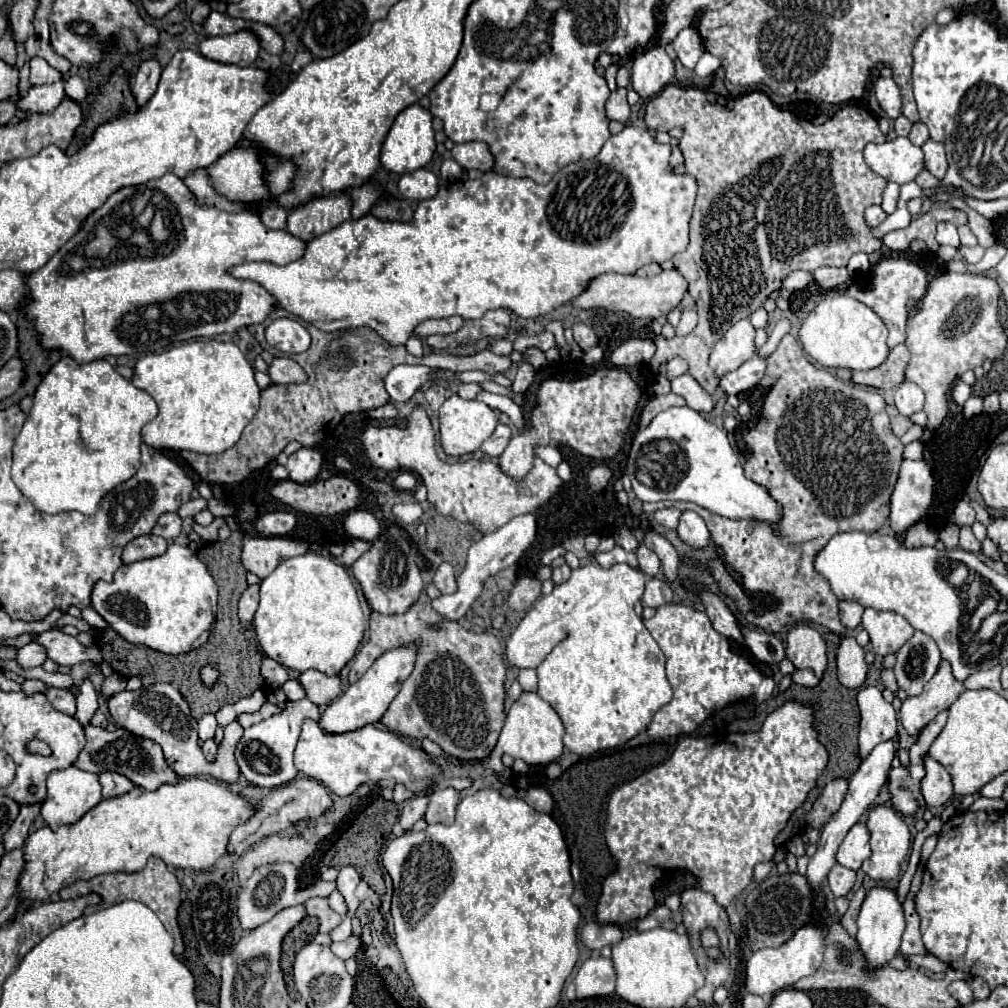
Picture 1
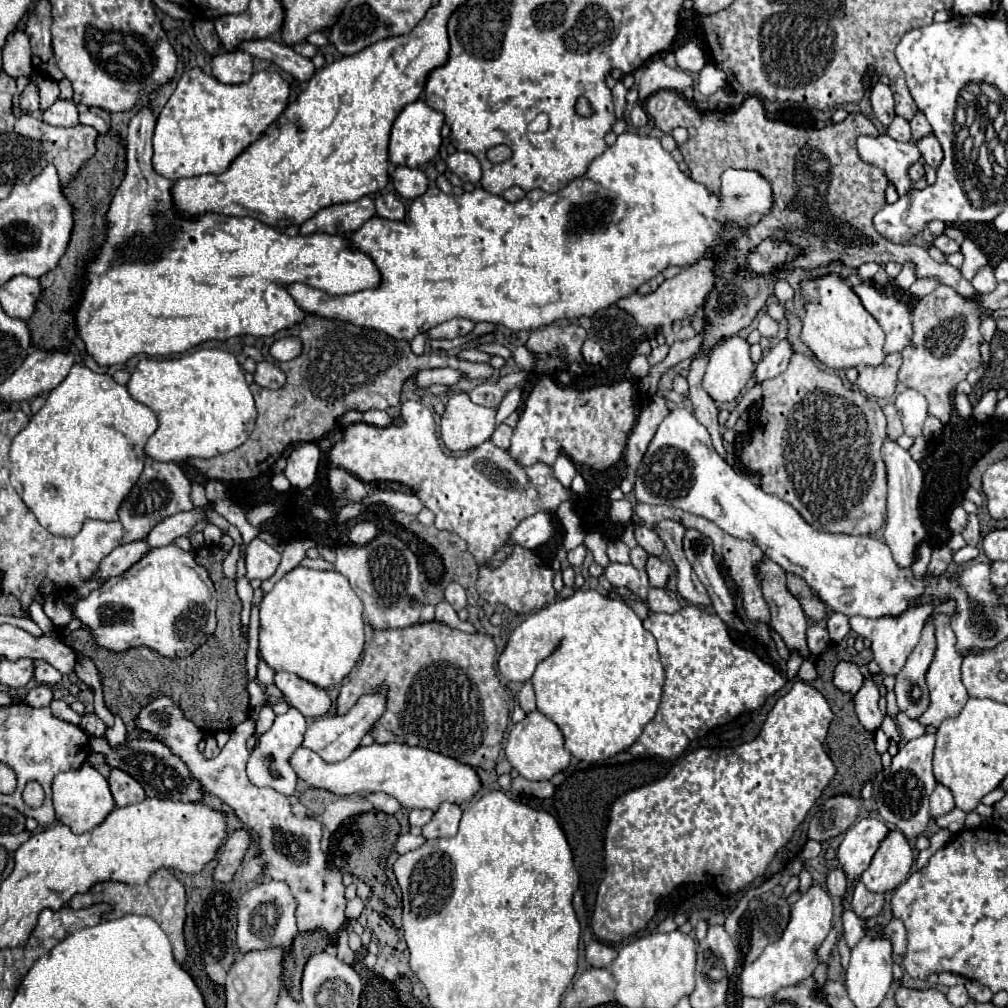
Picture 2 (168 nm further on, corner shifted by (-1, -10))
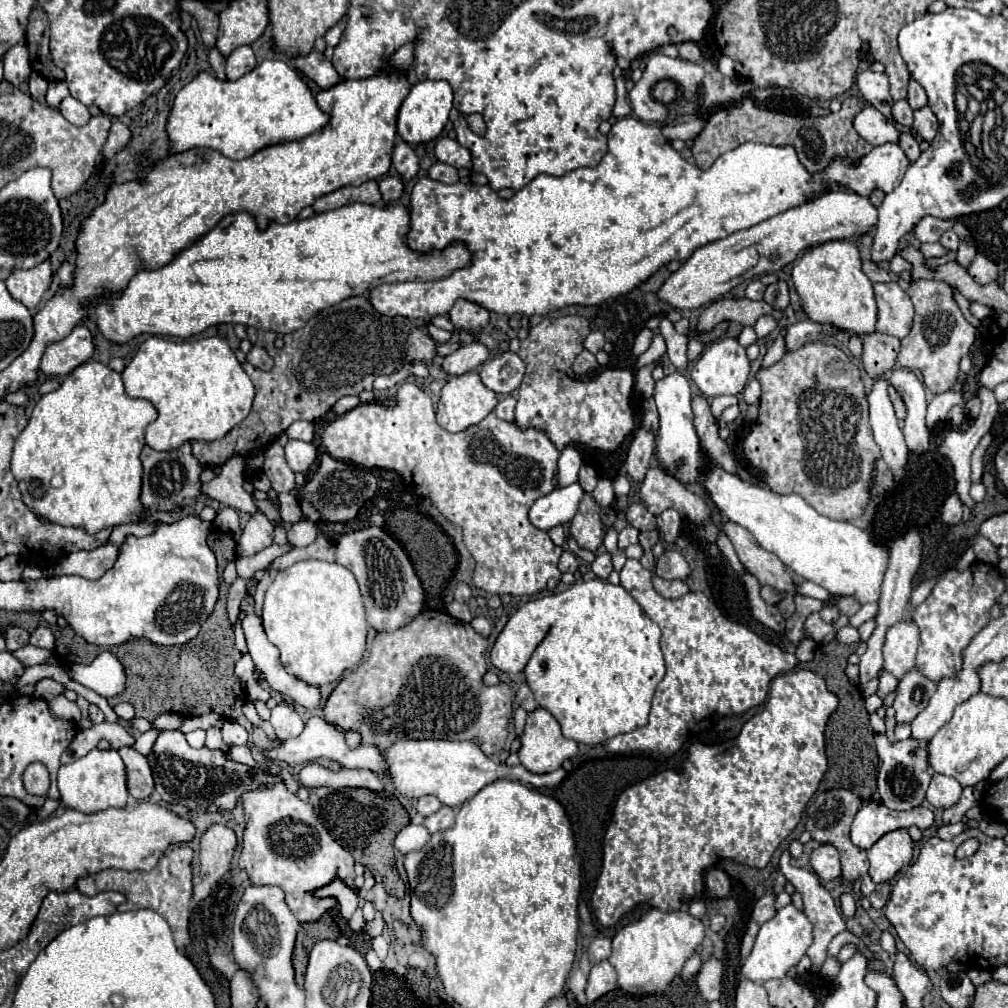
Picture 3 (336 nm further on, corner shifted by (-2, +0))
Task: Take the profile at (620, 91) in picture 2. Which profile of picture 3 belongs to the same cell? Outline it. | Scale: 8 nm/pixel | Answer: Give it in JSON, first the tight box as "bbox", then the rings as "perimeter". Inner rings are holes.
{"bbox":[614,78,630,118],"perimeter":[[[616,78],[616,104],[614,104],[614,116],[624,118],[630,114],[628,104],[628,90],[626,89],[625,78]]]}

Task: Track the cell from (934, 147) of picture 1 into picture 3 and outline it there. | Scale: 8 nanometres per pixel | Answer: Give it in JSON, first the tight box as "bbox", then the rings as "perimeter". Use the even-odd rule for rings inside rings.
{"bbox":[912,106,938,142],"perimeter":[[[926,106],[926,108],[914,112],[914,124],[912,124],[912,128],[926,142],[932,142],[932,138],[936,138],[936,134],[938,134],[938,120],[932,114],[932,110]]]}

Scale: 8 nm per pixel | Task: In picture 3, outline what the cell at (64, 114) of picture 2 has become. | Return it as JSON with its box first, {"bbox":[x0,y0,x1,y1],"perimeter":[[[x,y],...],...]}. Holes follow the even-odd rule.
{"bbox":[58,96,90,126],"perimeter":[[[72,96],[64,98],[64,102],[60,102],[58,112],[60,112],[68,122],[72,122],[72,124],[76,124],[76,126],[86,124],[88,118],[90,118],[88,108],[86,108],[82,102],[78,102],[76,98],[72,98]]]}

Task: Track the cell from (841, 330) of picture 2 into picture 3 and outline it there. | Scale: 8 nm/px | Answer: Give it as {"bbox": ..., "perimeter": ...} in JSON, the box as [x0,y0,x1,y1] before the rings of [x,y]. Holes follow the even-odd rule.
{"bbox":[792,240,878,336],"perimeter":[[[832,240],[812,246],[792,270],[796,292],[802,300],[802,308],[812,322],[822,326],[844,326],[848,336],[864,336],[876,332],[878,308],[872,292],[872,282],[860,268],[858,248],[844,240]]]}

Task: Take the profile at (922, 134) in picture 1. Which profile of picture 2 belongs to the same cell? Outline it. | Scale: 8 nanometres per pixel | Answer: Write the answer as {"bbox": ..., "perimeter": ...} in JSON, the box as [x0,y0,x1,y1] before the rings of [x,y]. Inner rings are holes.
{"bbox":[911,112,931,140],"perimeter":[[[915,112],[915,116],[911,118],[911,130],[913,130],[913,140],[919,140],[919,138],[923,138],[923,136],[927,136],[927,134],[931,134],[931,126],[929,126],[929,122],[927,122],[927,118],[923,116],[923,112]]]}

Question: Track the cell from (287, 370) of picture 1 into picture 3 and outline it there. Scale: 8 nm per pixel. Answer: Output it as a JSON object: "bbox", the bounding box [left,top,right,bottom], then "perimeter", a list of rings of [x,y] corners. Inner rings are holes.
{"bbox":[246,346,274,370],"perimeter":[[[254,346],[248,354],[246,354],[246,360],[252,364],[252,366],[256,366],[256,368],[260,368],[260,370],[272,370],[272,366],[274,366],[274,360],[268,356],[268,352],[264,350],[264,348],[260,348],[260,346]]]}

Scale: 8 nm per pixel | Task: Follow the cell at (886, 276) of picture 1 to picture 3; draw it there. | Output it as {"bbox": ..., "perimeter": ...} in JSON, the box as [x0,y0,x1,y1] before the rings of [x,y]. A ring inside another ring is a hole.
{"bbox":[874,284,914,338],"perimeter":[[[874,284],[874,296],[878,304],[878,322],[876,332],[892,334],[896,338],[904,338],[912,328],[914,308],[908,294],[896,284]]]}

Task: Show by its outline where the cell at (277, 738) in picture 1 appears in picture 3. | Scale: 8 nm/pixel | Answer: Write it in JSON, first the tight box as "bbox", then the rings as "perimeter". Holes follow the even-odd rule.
{"bbox":[270,704,304,740],"perimeter":[[[278,704],[272,708],[272,716],[270,716],[270,724],[276,730],[276,736],[280,740],[290,740],[294,736],[298,736],[304,730],[304,722],[302,716],[296,712],[296,708],[288,706],[288,704]]]}

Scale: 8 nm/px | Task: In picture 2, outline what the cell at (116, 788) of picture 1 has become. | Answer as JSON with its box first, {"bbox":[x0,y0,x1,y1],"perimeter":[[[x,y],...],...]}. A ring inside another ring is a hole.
{"bbox":[109,768,145,806],"perimeter":[[[111,768],[109,786],[111,786],[111,794],[117,806],[129,806],[129,804],[137,804],[145,800],[143,786],[133,776],[129,776],[127,772],[119,768]]]}

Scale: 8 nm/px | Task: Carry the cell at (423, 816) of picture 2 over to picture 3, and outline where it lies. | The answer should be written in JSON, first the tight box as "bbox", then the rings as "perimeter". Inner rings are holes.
{"bbox":[416,796,442,816],"perimeter":[[[422,796],[416,804],[416,812],[422,816],[430,816],[430,814],[438,812],[440,806],[442,806],[442,802],[436,796]]]}

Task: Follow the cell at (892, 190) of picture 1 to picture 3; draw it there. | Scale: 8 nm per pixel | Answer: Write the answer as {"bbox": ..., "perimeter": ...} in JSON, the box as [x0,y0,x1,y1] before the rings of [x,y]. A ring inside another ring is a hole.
{"bbox":[368,116,908,320],"perimeter":[[[628,116],[612,126],[608,134],[608,154],[596,168],[576,168],[562,178],[540,174],[510,200],[502,200],[490,186],[476,186],[472,182],[442,184],[428,176],[420,178],[411,192],[412,212],[406,246],[426,254],[446,250],[452,242],[462,242],[472,254],[470,264],[454,270],[442,280],[376,286],[368,290],[368,300],[380,314],[412,320],[430,320],[438,314],[448,314],[458,298],[468,298],[470,302],[500,314],[526,316],[544,316],[572,304],[602,304],[604,300],[628,294],[670,260],[684,262],[700,246],[728,238],[738,230],[746,230],[788,208],[804,204],[804,196],[824,190],[826,180],[846,184],[860,196],[870,196],[874,188],[892,192],[902,182],[908,166],[908,158],[898,144],[882,144],[858,162],[838,158],[824,172],[808,174],[798,162],[792,146],[778,148],[746,142],[722,154],[712,168],[700,170],[670,146],[658,126],[646,126]]]}

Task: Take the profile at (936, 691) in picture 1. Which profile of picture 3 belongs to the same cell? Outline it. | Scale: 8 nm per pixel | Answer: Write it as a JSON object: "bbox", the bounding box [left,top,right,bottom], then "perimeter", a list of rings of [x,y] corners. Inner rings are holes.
{"bbox":[912,562,1004,682],"perimeter":[[[976,562],[968,570],[948,570],[940,576],[932,594],[916,608],[912,620],[920,628],[920,646],[916,656],[918,670],[932,682],[954,678],[962,666],[962,650],[990,622],[990,608],[1004,594],[1002,574],[992,564]]]}

